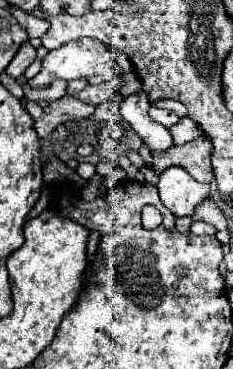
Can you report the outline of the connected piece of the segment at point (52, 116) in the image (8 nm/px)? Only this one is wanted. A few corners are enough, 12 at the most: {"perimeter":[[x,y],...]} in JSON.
{"perimeter":[[67,97],[39,107],[25,107],[35,121],[35,131],[47,137],[69,119],[93,115],[93,105]]}

